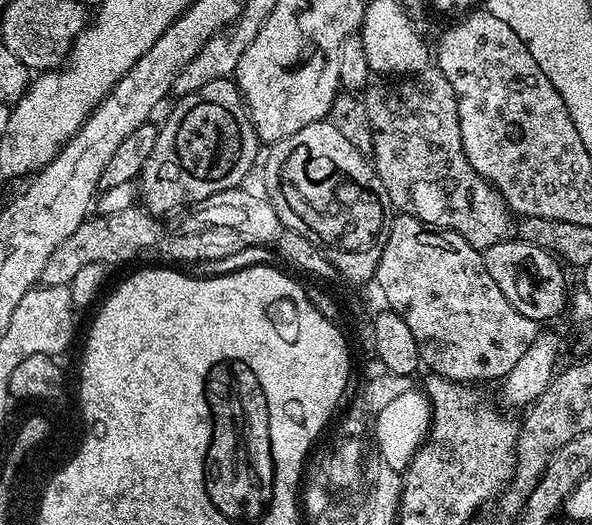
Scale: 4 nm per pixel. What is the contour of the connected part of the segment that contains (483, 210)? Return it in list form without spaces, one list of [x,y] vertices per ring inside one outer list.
[[[429,66],[422,72],[409,74],[403,78],[393,79],[393,84],[375,84],[369,83],[362,92],[362,99],[366,106],[366,114],[370,114],[370,126],[372,127],[372,151],[370,159],[375,167],[378,178],[382,178],[382,186],[386,186],[386,194],[390,198],[392,208],[397,213],[405,216],[412,216],[416,220],[421,220],[425,226],[445,232],[457,232],[466,242],[470,242],[470,246],[478,249],[486,249],[494,246],[500,240],[505,239],[509,235],[508,232],[508,216],[510,217],[510,209],[500,196],[500,193],[488,183],[487,180],[478,175],[474,170],[474,166],[470,166],[470,162],[464,153],[462,146],[462,130],[458,122],[458,106],[456,105],[456,95],[454,94],[450,82],[446,82],[446,78],[440,73],[439,68]]]

